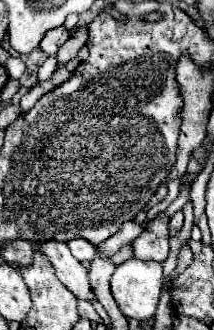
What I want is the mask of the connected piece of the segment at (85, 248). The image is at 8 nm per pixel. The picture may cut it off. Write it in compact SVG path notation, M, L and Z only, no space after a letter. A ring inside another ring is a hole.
M71 239L71 241L67 243L67 247L69 247L71 255L73 255L77 261L91 261L93 255L95 255L95 251L97 251L97 249L95 249L91 243L87 243L85 239Z

